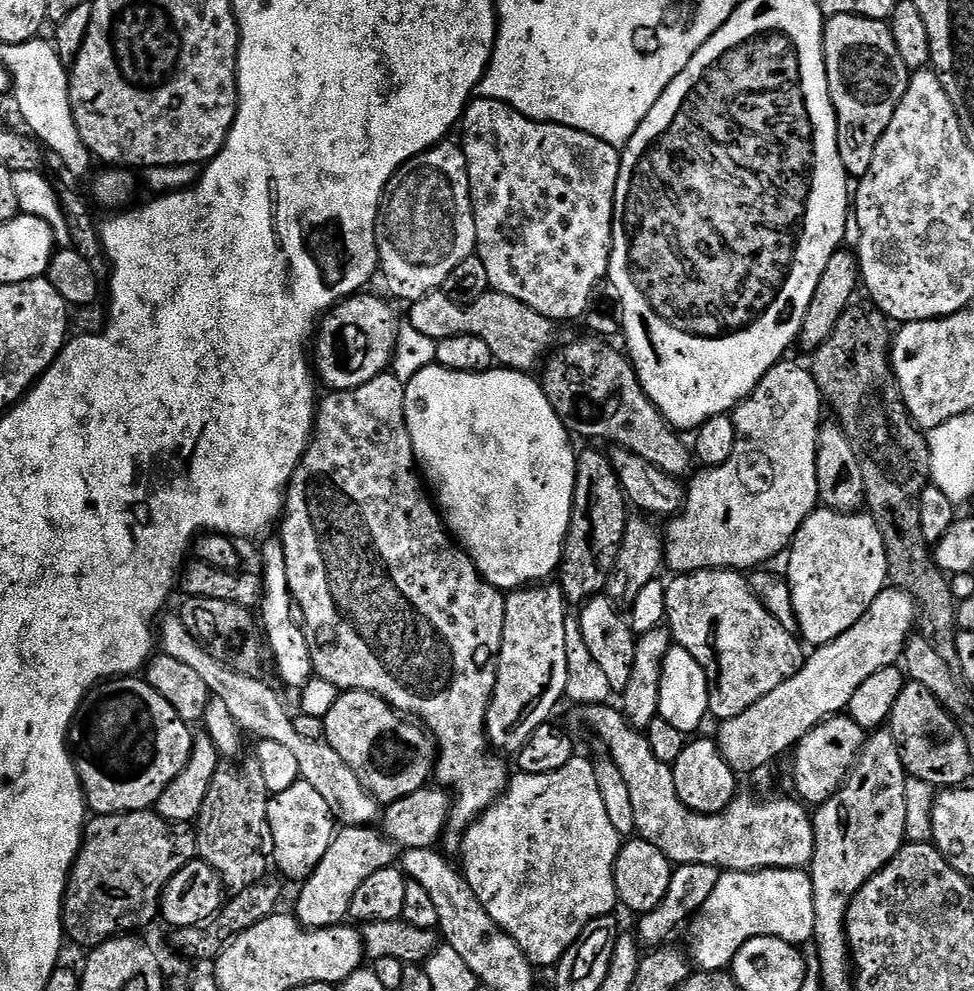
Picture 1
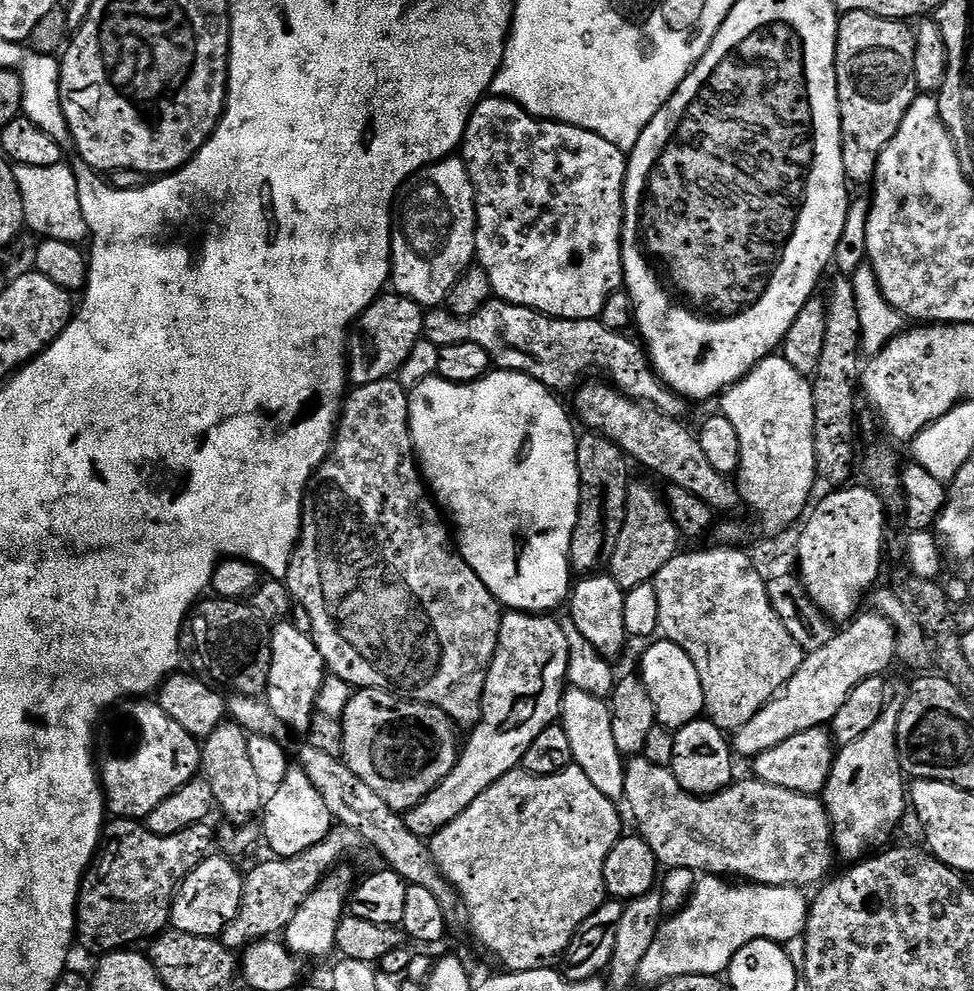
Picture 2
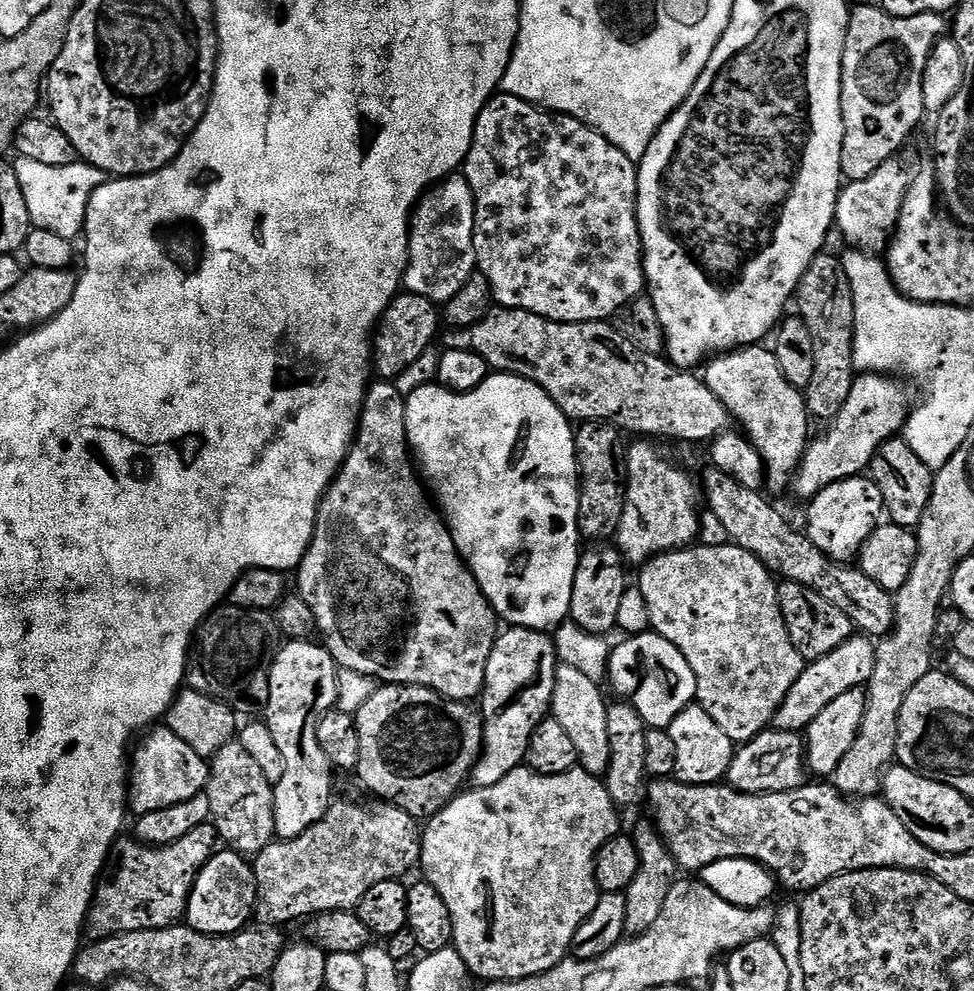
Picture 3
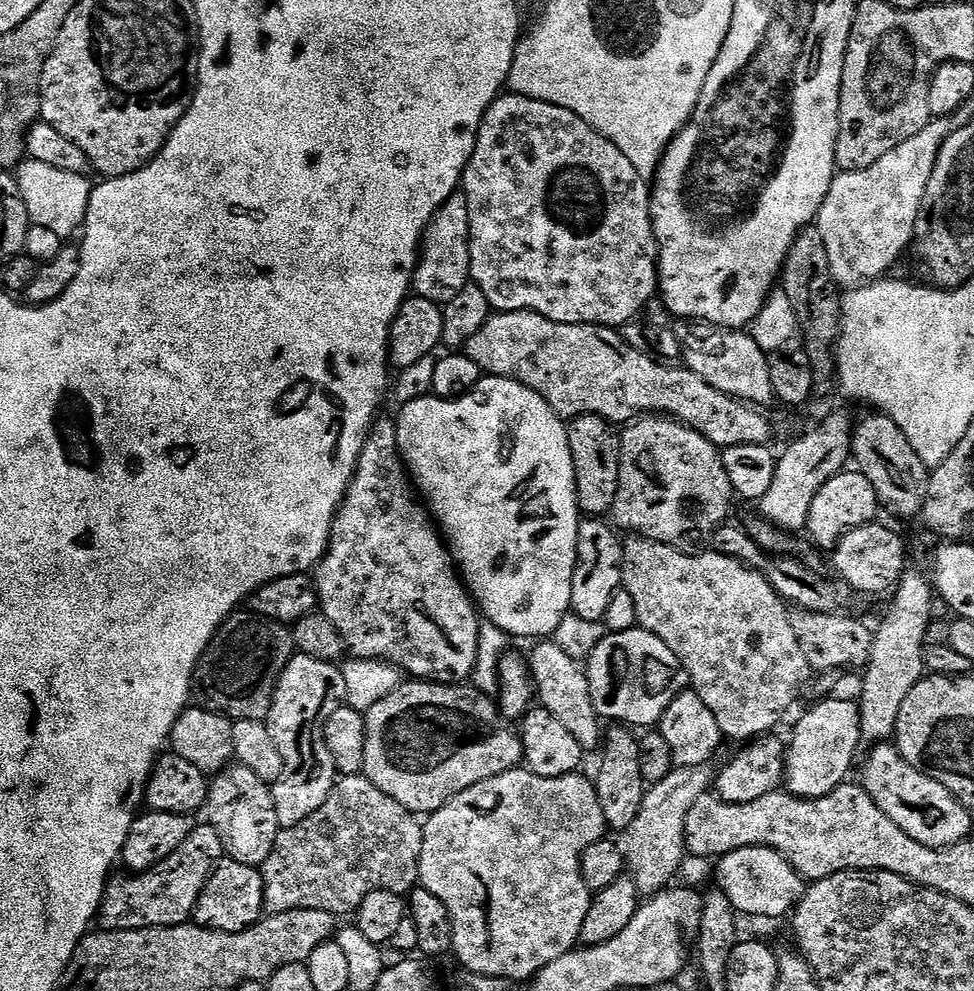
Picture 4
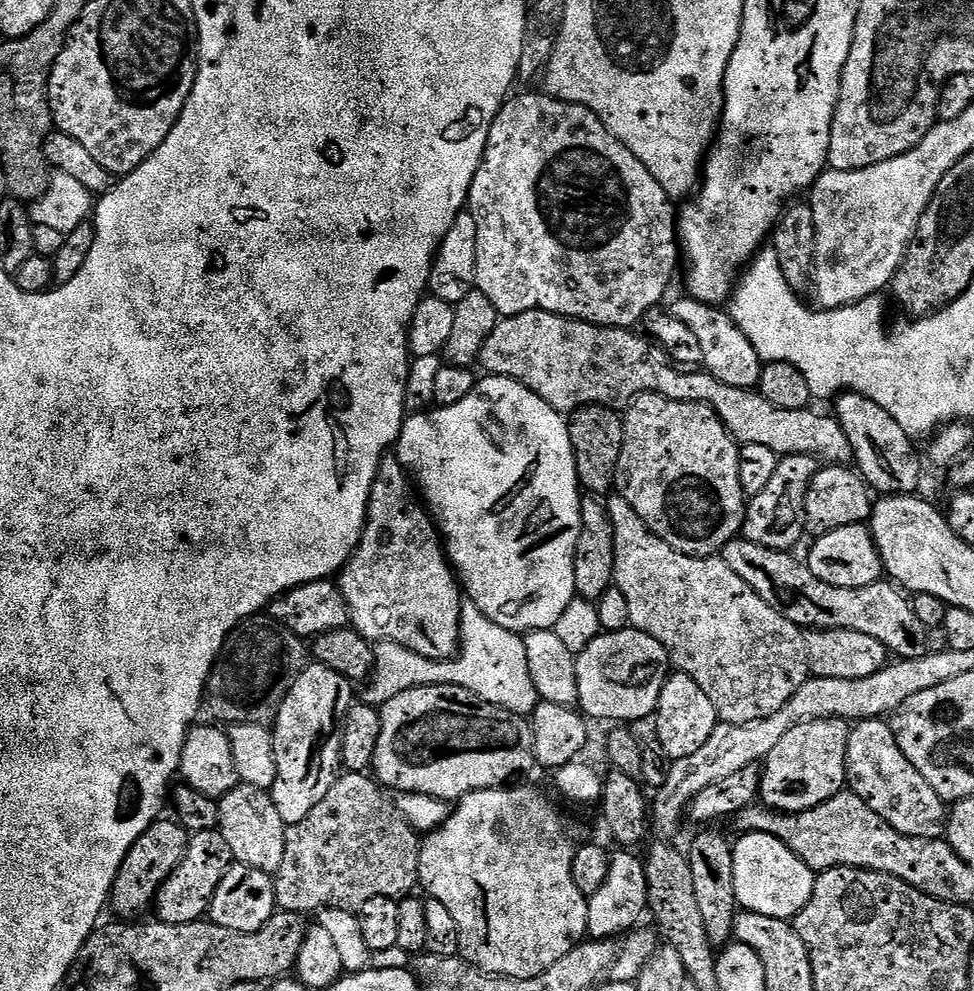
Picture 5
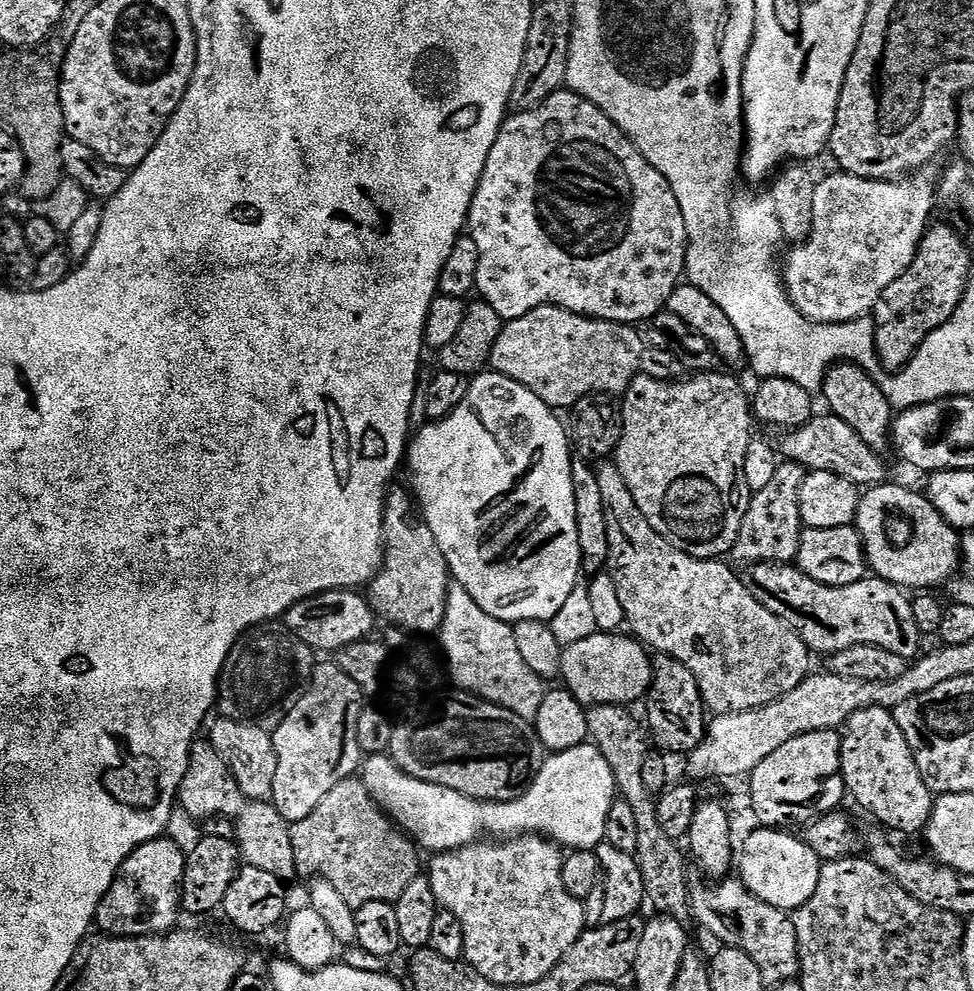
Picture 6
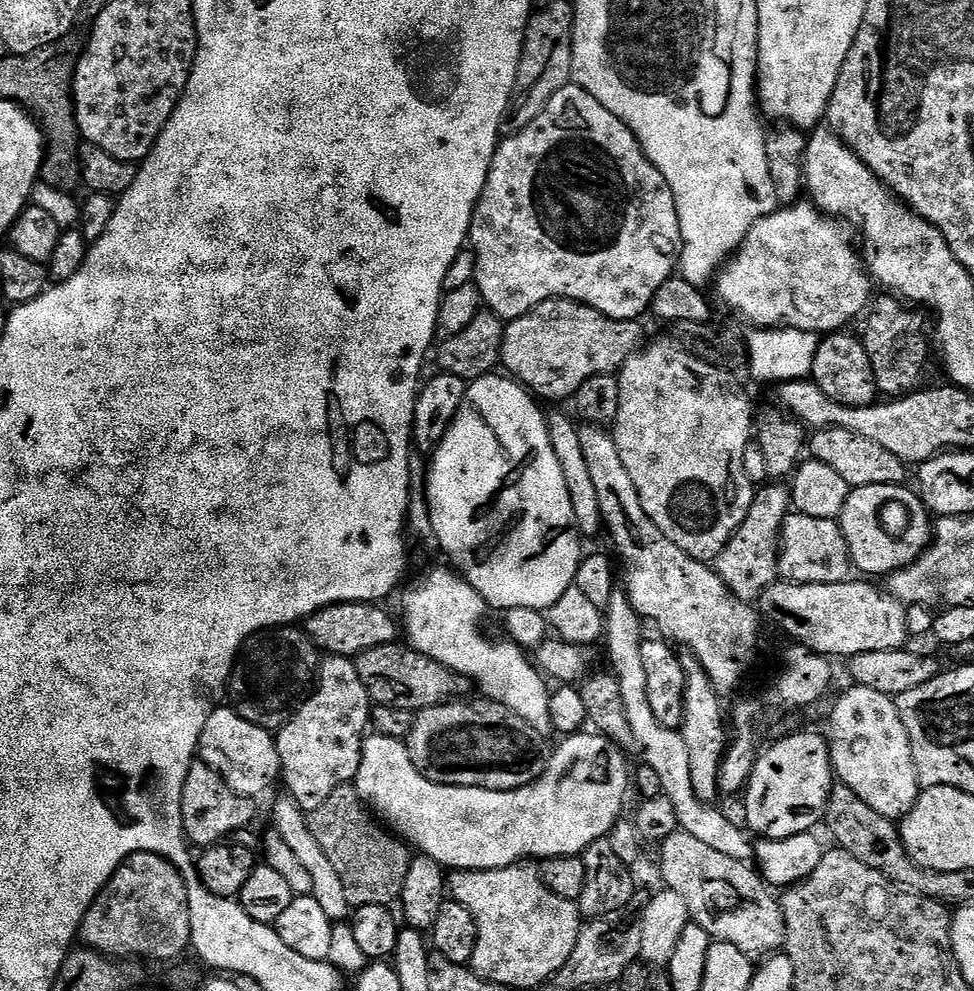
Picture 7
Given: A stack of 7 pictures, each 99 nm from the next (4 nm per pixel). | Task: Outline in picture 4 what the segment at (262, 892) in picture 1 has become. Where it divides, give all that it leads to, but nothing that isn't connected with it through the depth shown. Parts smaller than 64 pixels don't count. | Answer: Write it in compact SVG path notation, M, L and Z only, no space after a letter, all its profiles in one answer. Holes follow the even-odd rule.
M361 774L359 776L340 776L336 785L332 787L332 793L328 796L328 800L318 810L314 810L314 814L310 814L310 818L306 818L302 822L298 822L292 828L285 828L276 839L276 848L270 854L270 858L266 858L266 862L262 866L264 873L264 902L269 913L285 912L286 910L326 910L334 917L343 918L344 915L355 913L356 909L362 906L362 902L366 898L366 894L374 894L374 890L379 888L387 888L389 892L399 892L401 894L411 893L412 889L417 887L420 879L420 859L422 858L422 842L424 841L424 830L421 821L410 810L406 810L406 806L402 806L398 802L394 802L394 798L390 798L390 794L382 794L382 790L378 790L378 786L374 786L374 782L370 782L367 776Z

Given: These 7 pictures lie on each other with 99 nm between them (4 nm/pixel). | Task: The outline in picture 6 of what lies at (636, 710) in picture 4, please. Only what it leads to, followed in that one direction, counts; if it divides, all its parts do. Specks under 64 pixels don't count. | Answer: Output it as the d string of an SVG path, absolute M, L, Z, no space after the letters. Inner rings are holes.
M596 631L583 642L574 642L574 646L563 649L560 654L560 676L563 687L578 698L578 702L585 706L594 704L623 704L632 706L635 700L643 701L648 695L648 688L652 685L652 656L649 649L631 635L616 632Z

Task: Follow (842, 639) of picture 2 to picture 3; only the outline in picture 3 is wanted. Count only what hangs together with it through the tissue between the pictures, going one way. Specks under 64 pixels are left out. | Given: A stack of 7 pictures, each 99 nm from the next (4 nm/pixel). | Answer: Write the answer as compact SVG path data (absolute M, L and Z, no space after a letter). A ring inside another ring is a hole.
M853 634L842 646L830 654L826 654L821 660L813 660L804 669L804 673L790 686L790 694L780 704L780 709L774 717L775 727L782 732L803 733L838 698L838 694L846 694L846 690L867 685L870 674L874 674L874 662L876 661L876 644L863 634Z

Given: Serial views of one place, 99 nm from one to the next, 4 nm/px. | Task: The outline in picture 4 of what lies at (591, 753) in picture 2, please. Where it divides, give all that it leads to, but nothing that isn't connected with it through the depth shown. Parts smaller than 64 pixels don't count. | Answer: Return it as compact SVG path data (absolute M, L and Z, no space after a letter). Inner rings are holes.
M540 642L530 655L530 667L535 691L538 693L539 703L550 714L554 714L578 738L578 742L585 750L599 749L602 744L602 721L594 710L594 702L590 698L590 682L585 665L579 660L570 658L562 646L555 642Z

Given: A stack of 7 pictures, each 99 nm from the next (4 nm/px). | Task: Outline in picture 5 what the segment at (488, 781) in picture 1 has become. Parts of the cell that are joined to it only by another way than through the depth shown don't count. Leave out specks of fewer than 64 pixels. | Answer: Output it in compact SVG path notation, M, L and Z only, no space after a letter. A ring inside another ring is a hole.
M386 454L380 459L380 468L370 490L364 533L360 535L360 541L356 543L348 563L340 569L338 583L348 608L351 627L356 629L359 636L369 642L398 642L406 646L406 650L422 654L422 658L450 660L460 646L462 588L429 509L423 503L415 504L415 500L418 500L418 496L408 473L395 455Z

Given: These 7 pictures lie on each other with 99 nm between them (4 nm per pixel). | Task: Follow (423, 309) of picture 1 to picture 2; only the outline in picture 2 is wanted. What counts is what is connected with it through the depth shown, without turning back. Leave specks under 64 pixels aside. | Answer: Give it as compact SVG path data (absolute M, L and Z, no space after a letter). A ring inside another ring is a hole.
M499 298L482 306L478 314L469 316L455 316L444 306L425 311L424 314L423 339L435 348L474 342L474 346L482 346L482 350L486 350L497 369L533 376L557 393L567 388L575 389L589 375L588 371L603 374L630 399L639 400L641 404L654 407L667 416L683 417L686 407L684 397L676 395L656 375L647 351L635 339L632 341L628 338L623 332L610 330L599 319L556 320L553 316L544 316Z

